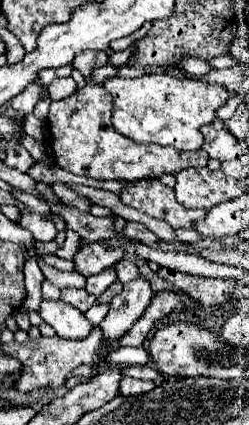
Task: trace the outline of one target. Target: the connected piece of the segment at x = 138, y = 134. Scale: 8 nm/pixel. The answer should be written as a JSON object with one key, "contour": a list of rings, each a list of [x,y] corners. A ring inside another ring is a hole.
{"contour":[[[166,72],[144,74],[138,78],[106,78],[104,88],[114,98],[112,124],[114,128],[140,144],[174,146],[176,150],[200,150],[200,126],[216,120],[216,110],[230,98],[222,84],[210,84],[186,76],[172,76]]]}

